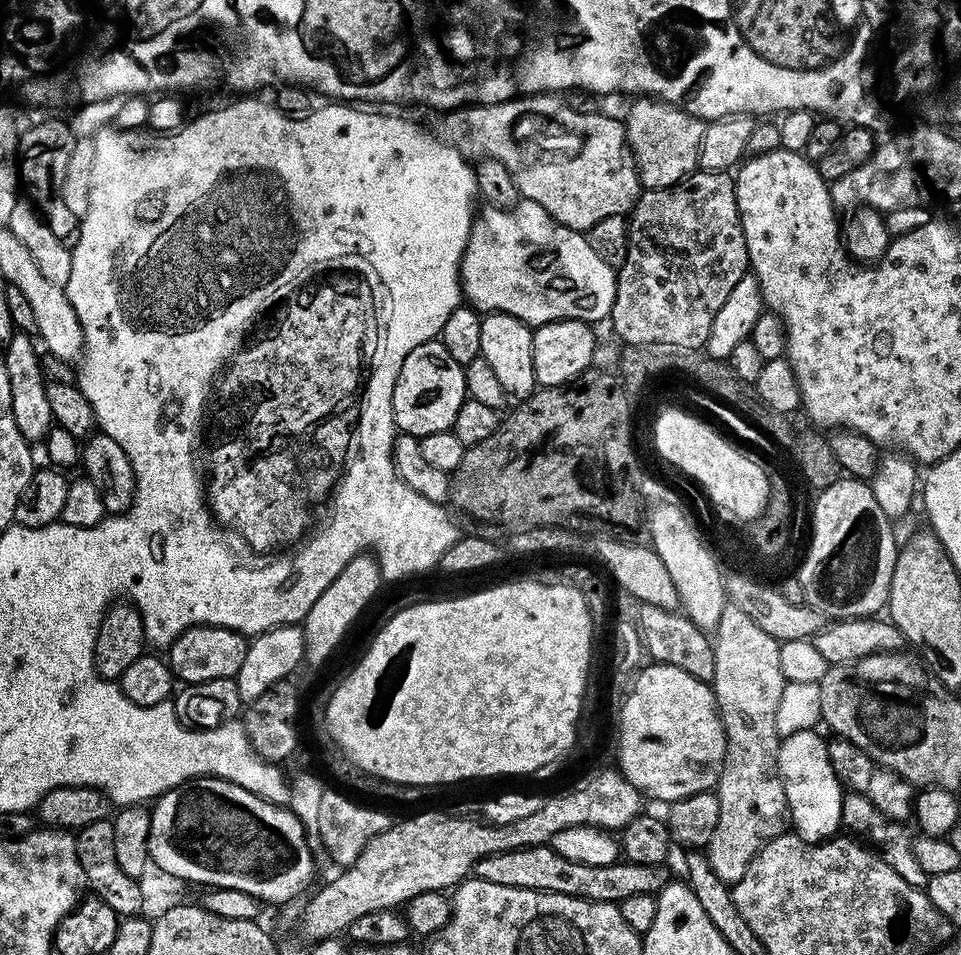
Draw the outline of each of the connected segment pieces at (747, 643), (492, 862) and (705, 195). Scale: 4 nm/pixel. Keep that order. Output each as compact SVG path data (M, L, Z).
M726 606L722 610L722 618L718 622L716 631L714 633L714 643L712 649L714 650L714 678L711 681L710 687L716 694L716 707L720 710L720 720L724 723L724 733L728 739L728 758L724 762L724 772L720 775L720 783L716 785L714 791L718 802L722 806L722 814L718 814L718 830L714 834L712 841L708 843L706 849L706 855L710 866L714 866L714 874L718 874L718 878L722 878L722 882L729 886L737 884L741 878L746 874L746 870L750 866L750 862L757 854L762 851L774 839L775 836L781 835L785 831L784 819L789 819L790 813L787 804L786 790L783 786L783 778L780 776L779 768L779 748L781 743L781 734L778 728L778 708L779 702L782 699L782 692L785 686L785 678L783 676L781 663L779 662L779 652L781 643L779 640L775 640L770 634L766 634L766 631L744 614L742 610L733 607Z
M535 844L532 848L515 848L490 854L477 862L475 879L494 882L498 886L518 886L539 892L557 892L577 896L583 900L619 902L630 894L655 894L669 883L667 867L658 864L617 862L612 865L584 865L563 857L548 844Z
M697 170L685 176L683 180L680 180L674 186L669 188L650 188L641 191L640 198L636 202L635 208L630 213L630 223L632 225L632 233L630 234L630 246L628 247L628 253L626 258L616 268L616 293L614 294L614 306L612 307L612 314L610 317L610 325L616 331L615 339L623 342L625 345L630 344L673 344L674 346L690 346L691 348L703 349L708 343L710 338L710 326L714 322L714 314L718 314L718 310L722 310L722 305L726 303L727 296L730 295L730 290L734 290L734 286L738 286L738 282L742 277L749 275L750 269L748 266L748 251L746 250L746 234L742 234L742 222L740 221L740 215L738 214L738 202L736 201L736 182L735 179L728 172L706 172L703 170Z

